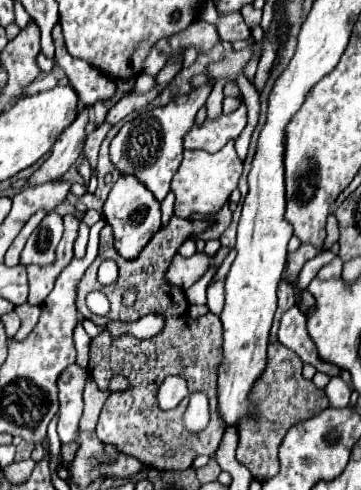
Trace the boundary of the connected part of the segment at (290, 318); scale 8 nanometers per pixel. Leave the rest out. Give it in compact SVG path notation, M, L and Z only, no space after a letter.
M293 306L289 312L283 314L281 328L279 328L279 342L283 346L287 346L289 350L293 350L303 362L313 364L319 372L325 372L329 376L339 374L339 370L337 370L335 364L323 362L319 358L317 346L309 338L309 332L307 332L307 316L297 306Z

